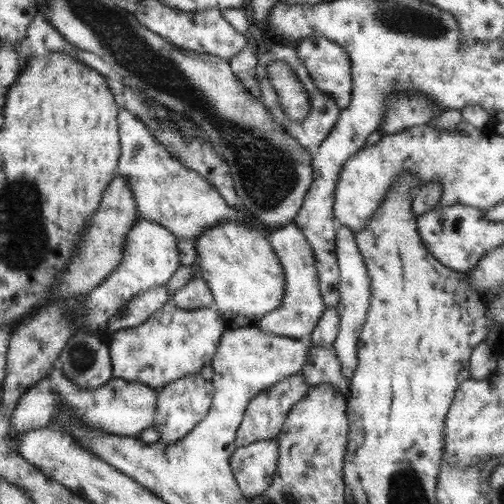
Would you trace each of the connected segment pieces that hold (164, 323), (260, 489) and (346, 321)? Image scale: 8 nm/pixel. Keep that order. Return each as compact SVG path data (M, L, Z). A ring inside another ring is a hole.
M170 299L161 310L152 314L146 322L133 328L118 330L115 336L112 336L111 340L108 341L113 378L121 378L126 382L142 382L148 388L158 391L164 385L182 378L188 373L200 373L202 368L211 365L225 329L224 320L215 308L183 310L177 308L175 301Z
M275 439L252 442L234 450L230 467L240 491L248 500L260 496L272 485L278 455L278 442Z
M340 226L336 232L336 258L339 264L339 302L337 303L337 312L340 316L339 333L332 346L336 355L340 360L342 367L342 375L352 380L352 375L357 367L357 344L358 333L367 318L369 310L370 278L368 278L368 270L364 264L362 255L358 250L354 232L346 226Z

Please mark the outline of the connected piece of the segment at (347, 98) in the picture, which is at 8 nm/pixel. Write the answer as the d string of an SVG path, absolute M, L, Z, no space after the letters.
M310 36L300 40L296 49L302 65L308 69L314 85L319 90L321 96L330 97L339 109L348 108L352 100L352 73L351 60L348 53L336 42L328 40L322 36Z

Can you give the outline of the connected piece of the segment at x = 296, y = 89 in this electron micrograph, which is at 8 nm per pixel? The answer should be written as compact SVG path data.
M274 61L268 65L268 81L274 88L276 96L280 100L282 110L286 112L288 120L302 122L308 116L310 99L306 89L300 80L290 80L290 76L284 74L284 66L288 63Z

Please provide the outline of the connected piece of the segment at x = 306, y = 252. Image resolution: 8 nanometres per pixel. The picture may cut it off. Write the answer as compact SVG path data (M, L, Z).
M293 222L266 234L266 236L274 254L280 260L286 284L278 309L272 310L272 313L260 318L256 322L256 326L268 333L307 340L326 308L319 290L320 282L314 253L300 228Z

